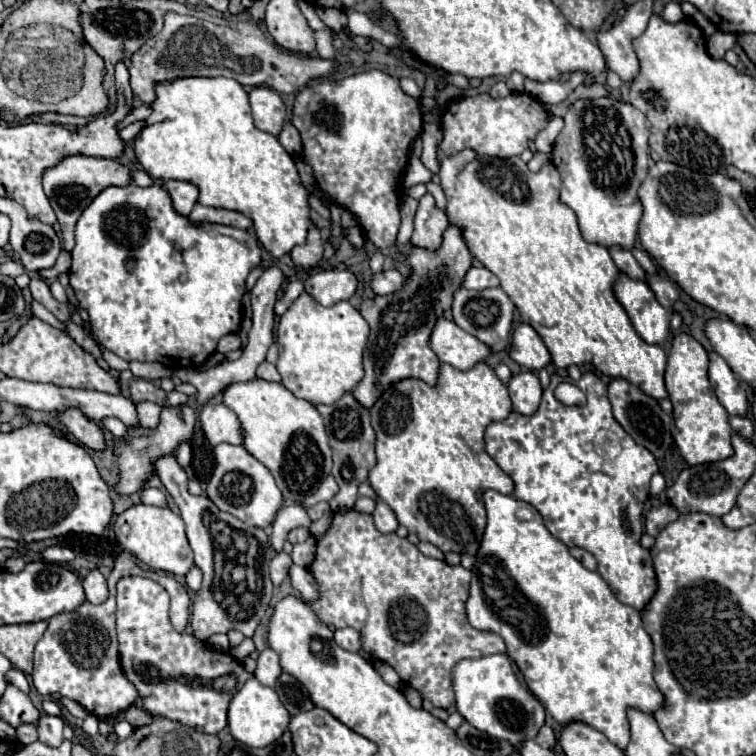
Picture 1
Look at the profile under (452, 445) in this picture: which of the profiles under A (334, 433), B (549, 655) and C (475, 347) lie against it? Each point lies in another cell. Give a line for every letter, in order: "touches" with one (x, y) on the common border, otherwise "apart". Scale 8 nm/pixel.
A: touches (373, 445)
B: touches (485, 511)
C: touches (461, 369)

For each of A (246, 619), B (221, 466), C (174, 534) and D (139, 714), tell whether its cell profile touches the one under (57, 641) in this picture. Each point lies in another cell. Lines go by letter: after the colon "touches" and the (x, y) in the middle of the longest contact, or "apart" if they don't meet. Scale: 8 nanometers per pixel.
A: touches (190, 610)
B: apart
C: touches (147, 567)
D: touches (121, 711)

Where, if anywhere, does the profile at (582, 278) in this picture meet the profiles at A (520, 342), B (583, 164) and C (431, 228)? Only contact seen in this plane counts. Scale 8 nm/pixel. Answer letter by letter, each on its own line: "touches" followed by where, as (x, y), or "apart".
A: touches (540, 337)
B: touches (572, 209)
C: touches (446, 217)

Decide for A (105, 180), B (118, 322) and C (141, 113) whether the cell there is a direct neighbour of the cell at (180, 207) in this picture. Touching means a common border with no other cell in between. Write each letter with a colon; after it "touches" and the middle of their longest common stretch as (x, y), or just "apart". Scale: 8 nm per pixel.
A: apart
B: touches (172, 202)
C: apart

